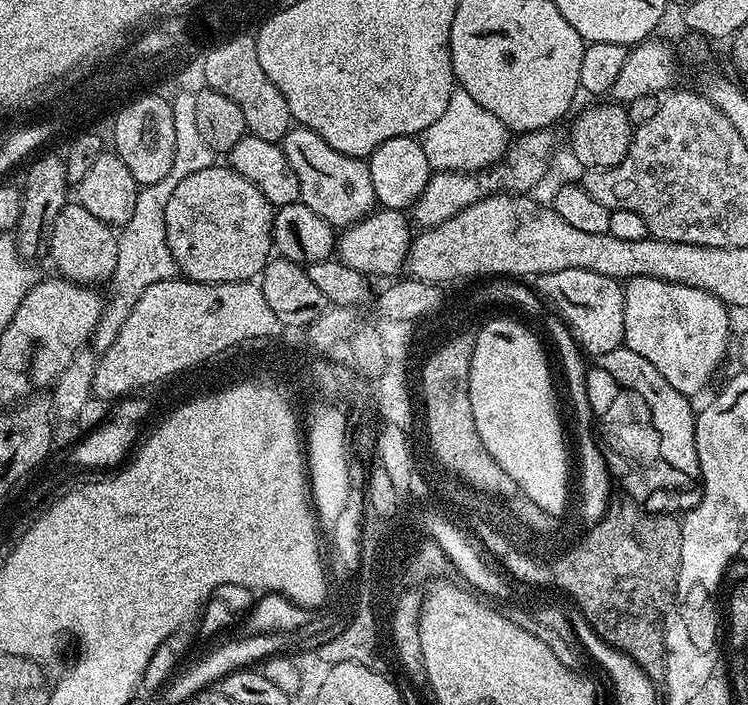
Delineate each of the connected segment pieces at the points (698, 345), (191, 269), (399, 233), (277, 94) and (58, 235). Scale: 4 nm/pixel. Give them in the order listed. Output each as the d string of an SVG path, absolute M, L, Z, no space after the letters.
M639 276L624 284L624 342L623 347L642 354L674 390L689 398L696 395L712 380L728 352L729 305L717 296L710 295L685 284L666 282L650 276Z
M213 166L206 170L198 170L198 174L190 174L190 178L182 178L182 183L175 188L170 202L166 202L166 242L170 246L170 254L174 254L177 269L187 279L197 280L200 284L239 284L241 282L252 282L263 272L274 252L272 247L272 217L274 209L272 203L262 194L262 190L258 190L258 186L246 182L246 178L242 178L242 174L238 174L231 166L220 167Z
M377 207L370 215L364 216L357 224L350 224L347 228L339 233L335 255L338 260L354 270L358 270L365 274L376 276L390 276L388 278L396 278L401 275L399 273L404 268L404 263L409 263L410 249L414 241L414 232L408 229L408 220L403 211L399 208L381 208Z
M255 35L237 40L220 52L202 60L204 66L203 83L209 88L218 90L218 94L226 94L230 102L238 102L238 110L242 110L245 129L251 135L262 138L271 144L280 144L288 131L294 127L290 114L290 106L286 106L286 98L282 98L282 90L266 78L266 70L262 70L262 62L258 62L258 46Z
M78 202L65 204L64 209L54 218L52 234L48 238L47 251L52 252L52 260L61 277L73 280L75 284L100 286L100 283L111 281L118 266L117 233L113 225L102 222L90 214Z

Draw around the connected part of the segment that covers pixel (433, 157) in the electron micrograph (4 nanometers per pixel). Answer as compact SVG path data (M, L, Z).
M456 86L450 94L450 102L446 102L446 111L422 133L419 141L422 150L426 150L426 162L436 172L483 170L493 167L507 152L510 133L490 110L482 110L464 88Z

